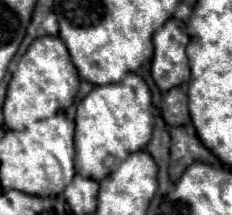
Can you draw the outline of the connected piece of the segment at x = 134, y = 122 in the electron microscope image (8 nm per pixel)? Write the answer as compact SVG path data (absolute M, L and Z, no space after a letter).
M128 74L116 84L92 88L92 92L78 104L74 122L76 172L92 180L102 180L108 176L108 172L112 172L112 168L118 168L118 164L124 162L128 154L144 150L150 142L154 128L150 90L138 74Z

